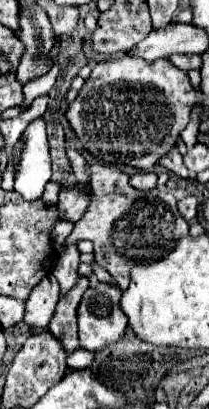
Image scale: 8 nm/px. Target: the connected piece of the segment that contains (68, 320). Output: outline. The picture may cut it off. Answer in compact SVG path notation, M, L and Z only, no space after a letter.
M80 278L78 284L64 298L60 298L56 314L48 326L48 330L54 334L54 338L58 338L64 344L66 354L72 354L74 350L80 348L78 330L76 330L76 310L78 310L78 302L82 300L82 294L88 290L88 286L90 286L88 278Z

